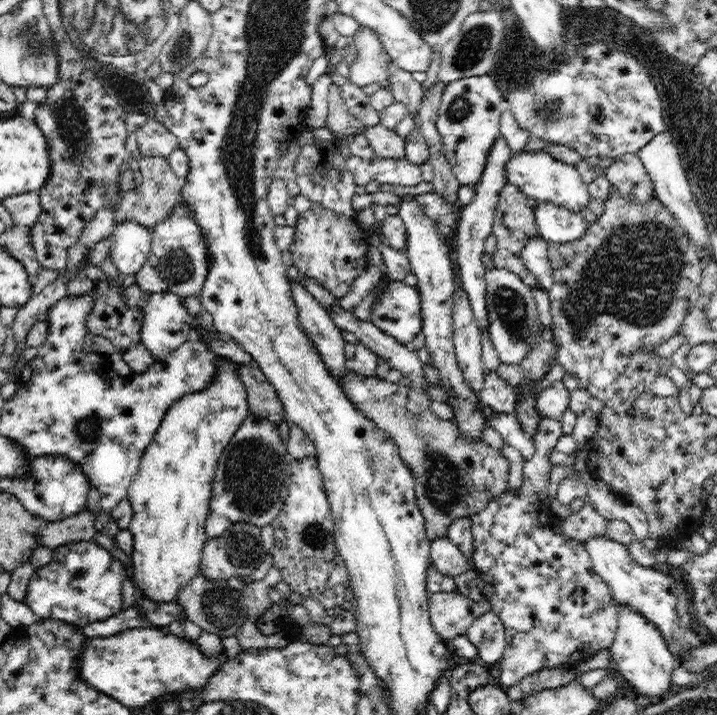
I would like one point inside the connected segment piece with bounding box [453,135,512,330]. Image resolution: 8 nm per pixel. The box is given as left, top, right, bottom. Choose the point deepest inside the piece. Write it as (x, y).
(476, 223)

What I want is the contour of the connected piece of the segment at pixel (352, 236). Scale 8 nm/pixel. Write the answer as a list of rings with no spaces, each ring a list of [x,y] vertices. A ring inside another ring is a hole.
[[[318,202],[306,212],[299,214],[290,252],[293,264],[299,268],[301,276],[315,281],[330,294],[342,298],[355,278],[358,278],[368,265],[370,253],[369,236],[356,219],[339,214],[321,206]]]

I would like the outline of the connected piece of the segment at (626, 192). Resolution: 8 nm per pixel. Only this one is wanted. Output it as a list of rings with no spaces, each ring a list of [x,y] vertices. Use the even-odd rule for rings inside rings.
[[[635,154],[619,156],[605,174],[611,186],[618,190],[623,198],[648,202],[654,196],[654,187],[642,161]]]

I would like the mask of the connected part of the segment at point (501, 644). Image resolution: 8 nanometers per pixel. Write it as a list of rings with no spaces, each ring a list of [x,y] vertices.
[[[491,610],[476,618],[465,635],[476,648],[475,661],[485,666],[498,665],[508,642],[502,621]]]

